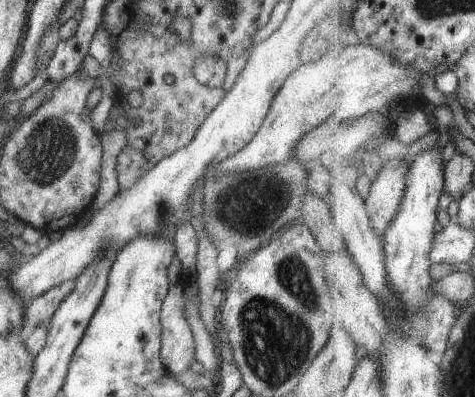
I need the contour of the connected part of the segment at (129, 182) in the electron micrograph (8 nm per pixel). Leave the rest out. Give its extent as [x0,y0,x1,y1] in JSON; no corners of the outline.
[115,145,153,191]

